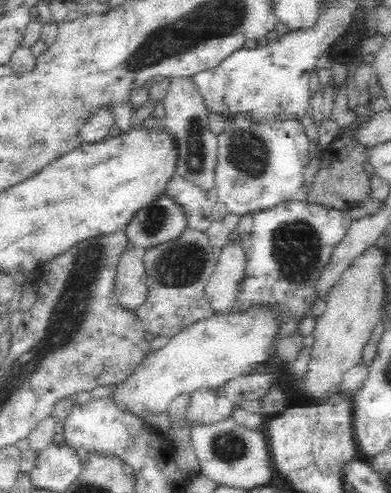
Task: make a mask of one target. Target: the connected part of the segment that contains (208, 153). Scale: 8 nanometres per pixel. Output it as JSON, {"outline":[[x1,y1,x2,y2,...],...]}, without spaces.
{"outline":[[171,76,163,94,164,128,172,132,179,143,179,160,176,173,204,191,213,188,213,172,217,162,217,135,207,126,207,112,203,95,192,76]]}

